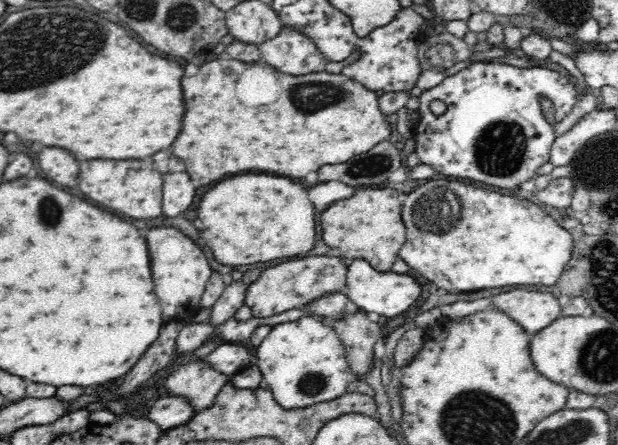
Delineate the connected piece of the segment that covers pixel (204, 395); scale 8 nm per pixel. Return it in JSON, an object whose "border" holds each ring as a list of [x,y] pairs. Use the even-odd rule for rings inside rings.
{"border":[[[200,358],[176,367],[167,377],[165,386],[170,395],[188,398],[194,413],[214,405],[218,392],[229,383],[230,377]]]}

